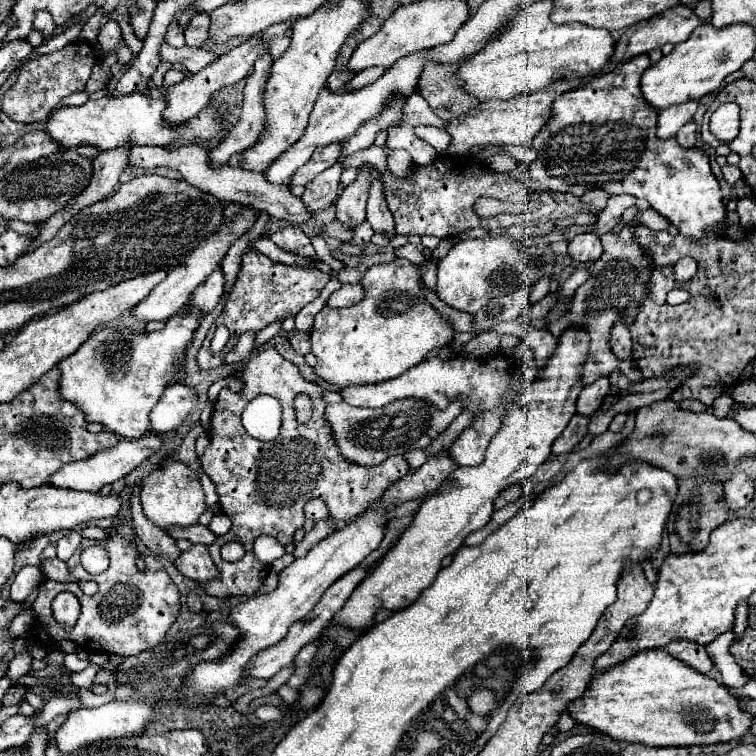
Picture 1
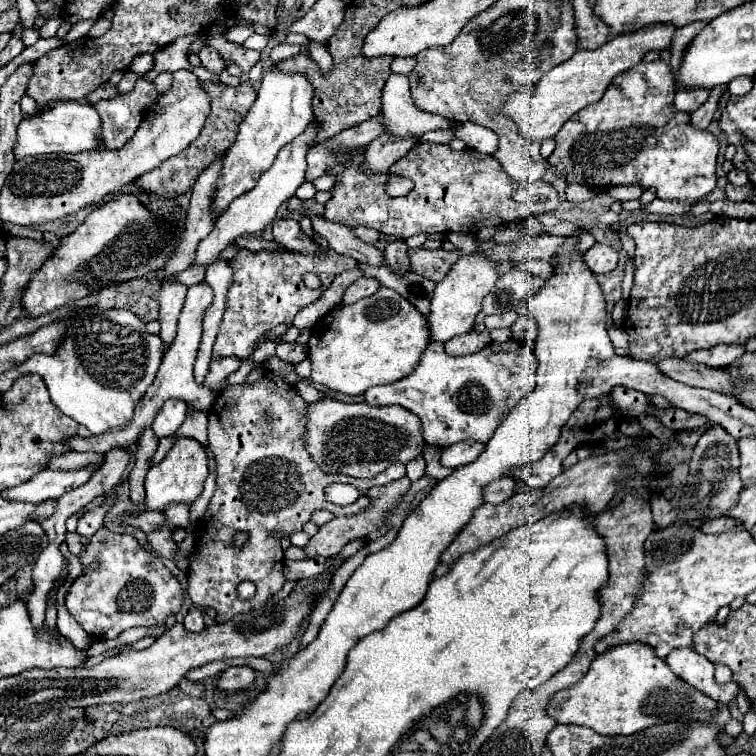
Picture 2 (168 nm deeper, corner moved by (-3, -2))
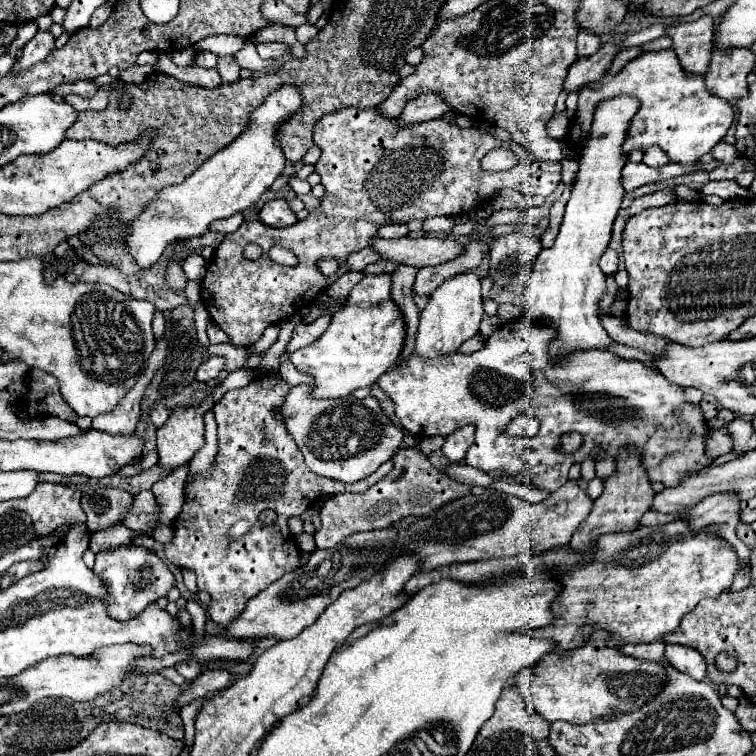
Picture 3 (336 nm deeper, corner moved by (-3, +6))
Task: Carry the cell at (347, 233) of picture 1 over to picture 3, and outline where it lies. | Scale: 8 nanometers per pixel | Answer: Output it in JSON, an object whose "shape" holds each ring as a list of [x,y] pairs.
{"shape":[[[392,224],[380,228],[380,238],[404,238],[408,236],[408,224]]]}

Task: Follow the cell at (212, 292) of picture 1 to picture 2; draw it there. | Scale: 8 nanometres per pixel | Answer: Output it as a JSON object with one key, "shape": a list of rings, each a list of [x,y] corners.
{"shape":[[[200,282],[200,284],[194,284],[194,286],[188,288],[186,302],[184,302],[184,308],[182,308],[182,314],[180,314],[180,320],[178,320],[178,336],[172,342],[170,350],[164,354],[164,360],[162,360],[160,370],[156,374],[156,380],[152,382],[152,388],[148,388],[144,400],[140,400],[138,408],[136,408],[136,414],[134,414],[134,420],[122,430],[112,430],[112,432],[106,432],[106,434],[100,434],[100,436],[90,436],[90,438],[74,436],[72,440],[68,440],[70,448],[74,448],[76,452],[108,454],[112,448],[128,448],[128,446],[132,446],[140,438],[140,432],[144,432],[144,428],[148,428],[152,424],[152,420],[156,418],[158,408],[170,398],[180,398],[184,402],[192,402],[196,410],[204,410],[204,412],[208,412],[212,408],[214,394],[210,392],[208,386],[200,388],[194,382],[194,376],[192,376],[192,368],[194,368],[194,360],[196,360],[200,336],[202,336],[204,312],[210,308],[210,304],[212,304],[212,288],[208,288],[206,282]]]}

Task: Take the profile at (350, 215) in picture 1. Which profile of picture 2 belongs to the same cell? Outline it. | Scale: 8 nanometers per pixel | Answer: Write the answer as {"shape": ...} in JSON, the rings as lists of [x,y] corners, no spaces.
{"shape":[[[382,134],[380,138],[372,140],[372,144],[366,146],[362,172],[366,176],[386,174],[388,168],[396,160],[400,160],[416,142],[418,142],[418,138],[396,138],[396,136]]]}

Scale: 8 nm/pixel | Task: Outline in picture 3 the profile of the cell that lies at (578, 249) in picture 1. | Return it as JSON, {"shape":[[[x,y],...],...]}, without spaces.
{"shape":[[[608,248],[604,254],[602,254],[602,258],[600,258],[600,268],[602,268],[602,272],[604,274],[616,274],[616,270],[618,270],[618,254],[612,250],[612,248]]]}

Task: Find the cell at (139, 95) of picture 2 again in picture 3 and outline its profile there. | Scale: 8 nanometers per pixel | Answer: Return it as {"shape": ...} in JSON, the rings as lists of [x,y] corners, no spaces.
{"shape":[[[80,80],[76,84],[60,84],[60,88],[54,88],[50,94],[52,96],[66,96],[66,94],[80,94],[82,98],[92,98],[94,96],[94,88],[98,88],[98,84],[94,80]]]}

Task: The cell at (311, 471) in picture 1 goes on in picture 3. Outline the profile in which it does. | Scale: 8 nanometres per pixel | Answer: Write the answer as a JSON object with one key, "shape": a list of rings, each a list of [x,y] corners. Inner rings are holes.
{"shape":[[[262,374],[244,388],[228,390],[224,398],[214,404],[212,410],[218,422],[216,464],[212,466],[212,472],[200,472],[200,476],[192,476],[192,480],[186,480],[186,502],[172,524],[172,540],[164,544],[164,554],[168,556],[168,560],[178,568],[192,570],[198,578],[198,590],[206,590],[210,594],[212,602],[208,606],[208,614],[220,626],[228,626],[232,620],[236,620],[244,612],[250,598],[254,598],[266,586],[280,580],[284,574],[296,570],[302,564],[296,542],[290,542],[290,532],[286,524],[290,516],[302,514],[308,506],[320,502],[326,496],[342,492],[364,492],[392,470],[392,460],[388,460],[376,472],[372,472],[372,476],[366,476],[356,484],[344,484],[340,480],[316,476],[312,470],[308,470],[296,442],[286,432],[284,418],[280,414],[288,390],[290,384],[286,384],[278,374]],[[262,510],[276,512],[274,524],[268,526],[260,522]]]}

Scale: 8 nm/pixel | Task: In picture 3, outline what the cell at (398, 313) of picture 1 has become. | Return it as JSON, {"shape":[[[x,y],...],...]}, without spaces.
{"shape":[[[390,274],[364,276],[364,278],[362,278],[362,282],[360,282],[360,284],[356,284],[356,286],[354,286],[354,290],[350,292],[346,308],[338,310],[338,312],[332,316],[330,326],[326,328],[326,332],[324,332],[318,340],[314,340],[312,344],[308,344],[308,346],[304,346],[304,348],[300,348],[300,350],[292,352],[292,354],[290,354],[290,362],[292,362],[300,372],[308,374],[308,376],[314,380],[314,384],[312,384],[312,396],[314,396],[314,398],[342,398],[342,396],[352,394],[352,392],[354,392],[354,390],[358,390],[358,388],[372,386],[372,384],[374,384],[374,382],[376,382],[384,372],[388,372],[388,370],[392,368],[392,364],[396,364],[396,362],[398,362],[398,358],[400,358],[400,354],[402,354],[402,346],[404,346],[404,318],[400,316],[400,310],[396,310],[396,304],[394,304],[394,300],[390,298]]]}

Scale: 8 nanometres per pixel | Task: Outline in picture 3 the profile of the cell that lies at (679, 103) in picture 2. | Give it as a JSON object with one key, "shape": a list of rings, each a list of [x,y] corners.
{"shape":[[[702,16],[696,22],[672,24],[666,28],[666,36],[674,42],[674,50],[682,68],[690,74],[704,76],[712,56],[714,18]]]}

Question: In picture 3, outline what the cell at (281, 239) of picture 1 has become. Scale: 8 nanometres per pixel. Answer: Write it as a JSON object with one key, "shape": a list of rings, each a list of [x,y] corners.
{"shape":[[[274,198],[274,200],[268,200],[262,210],[260,210],[260,220],[268,226],[274,226],[274,228],[286,228],[286,226],[292,226],[298,222],[296,214],[290,210],[288,202],[286,200],[280,200],[280,198]]]}

